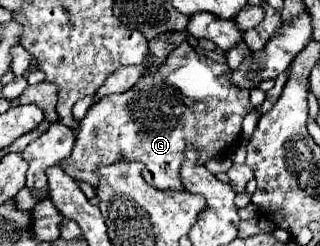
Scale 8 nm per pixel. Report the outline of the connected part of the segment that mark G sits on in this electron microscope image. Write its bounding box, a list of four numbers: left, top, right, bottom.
[61,42,253,190]

